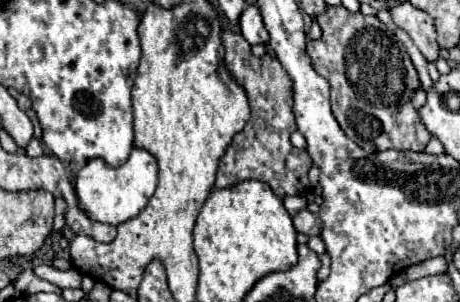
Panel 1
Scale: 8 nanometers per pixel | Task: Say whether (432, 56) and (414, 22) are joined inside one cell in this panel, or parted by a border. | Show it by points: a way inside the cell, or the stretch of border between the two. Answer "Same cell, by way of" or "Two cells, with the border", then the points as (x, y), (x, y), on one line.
Same cell, by way of (419, 39)

